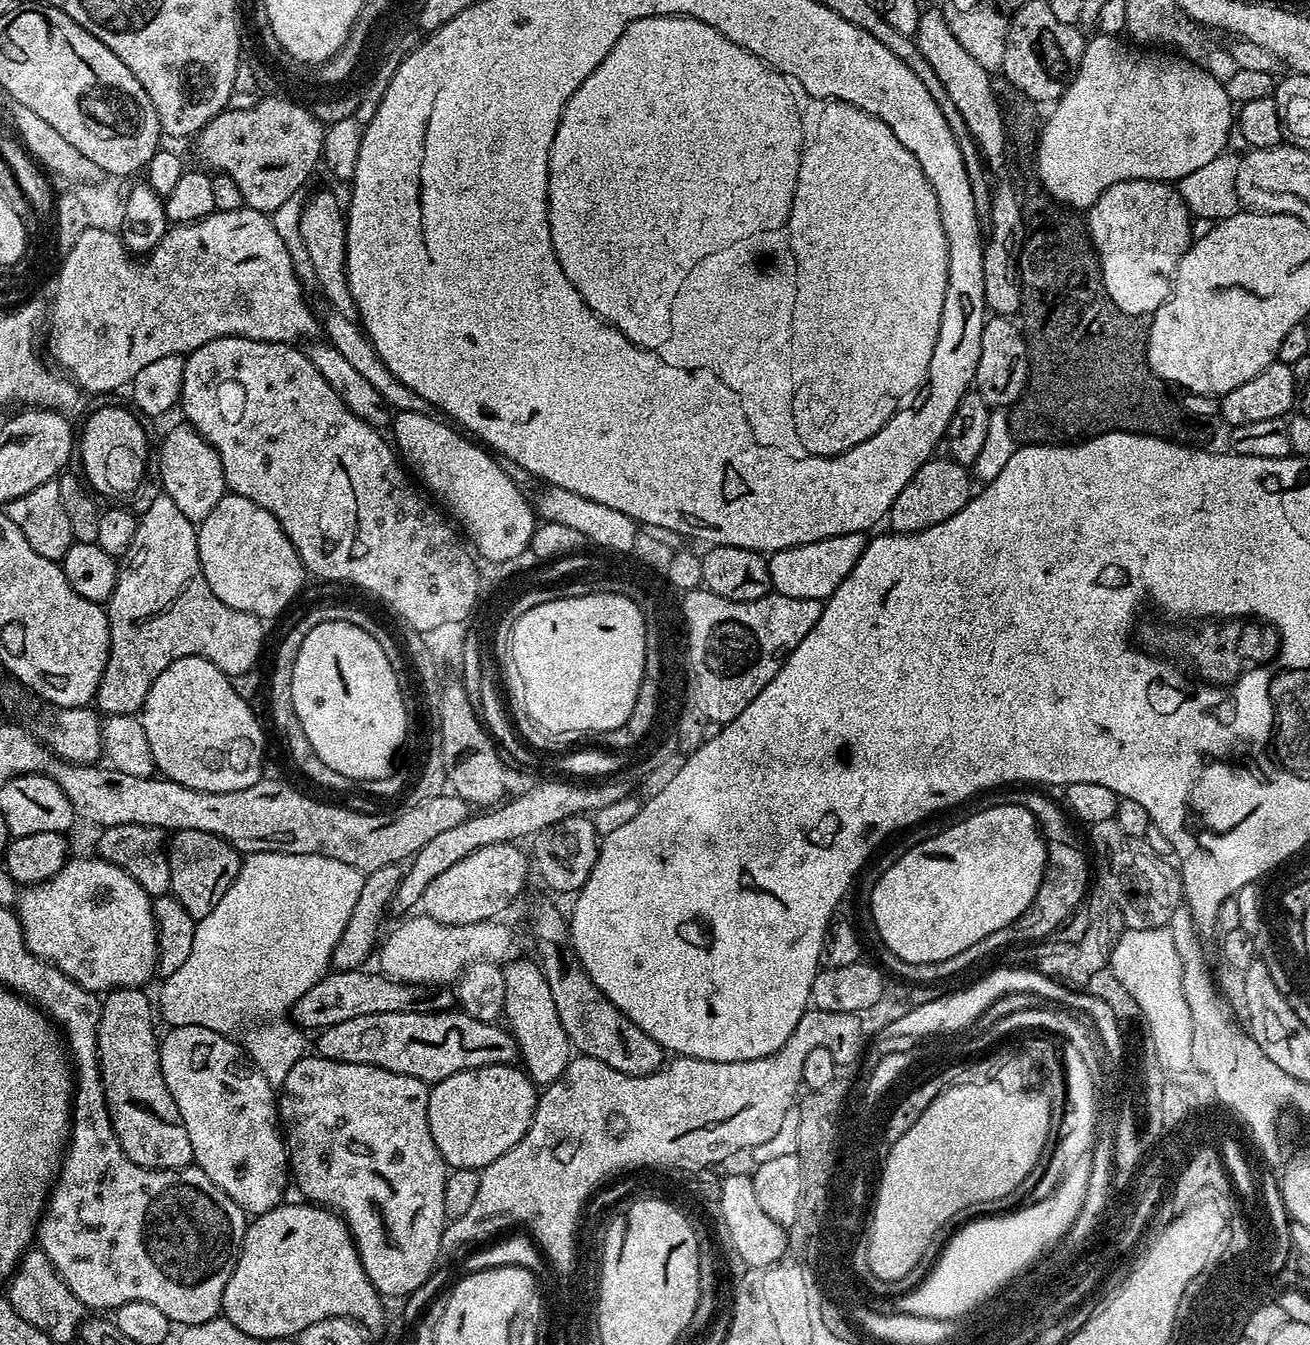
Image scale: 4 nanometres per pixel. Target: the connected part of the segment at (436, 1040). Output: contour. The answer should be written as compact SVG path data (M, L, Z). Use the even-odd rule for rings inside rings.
M463 1010L431 1011L379 1012L346 1018L346 1022L338 1022L338 1026L330 1026L317 1035L320 1037L315 1051L338 1062L358 1062L406 1074L429 1086L467 1068L512 1064L517 1059L516 1040L507 1027L470 1018Z

